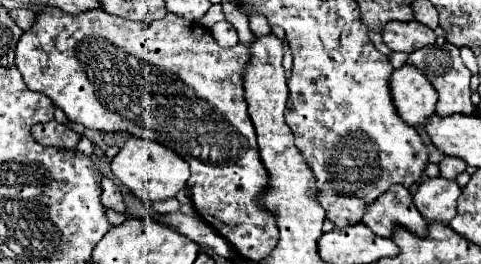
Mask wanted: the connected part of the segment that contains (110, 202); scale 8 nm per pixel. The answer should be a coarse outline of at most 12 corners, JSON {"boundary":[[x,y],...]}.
{"boundary":[[102,178],[102,204],[124,212],[118,186],[110,178]]}

